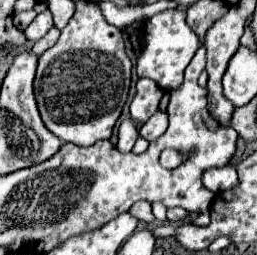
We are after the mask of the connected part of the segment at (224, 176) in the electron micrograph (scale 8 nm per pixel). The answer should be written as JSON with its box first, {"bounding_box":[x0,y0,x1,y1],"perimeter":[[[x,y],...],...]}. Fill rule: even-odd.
{"bounding_box":[202,166,238,194],"perimeter":[[[224,166],[224,168],[212,168],[212,170],[206,170],[206,174],[202,174],[202,184],[218,194],[222,190],[228,190],[228,188],[234,188],[238,184],[238,176],[236,176],[236,170],[234,166]]]}

